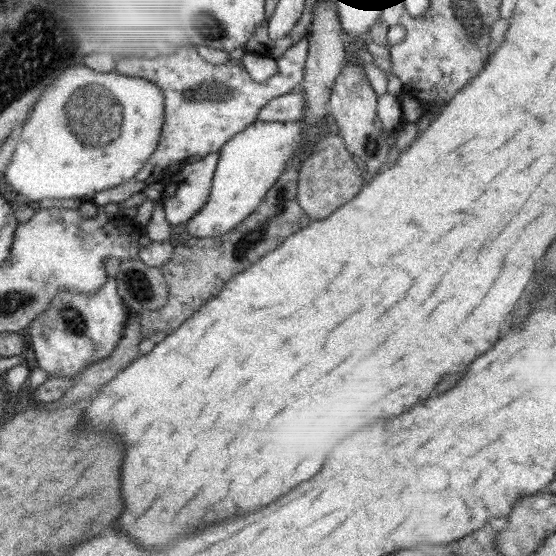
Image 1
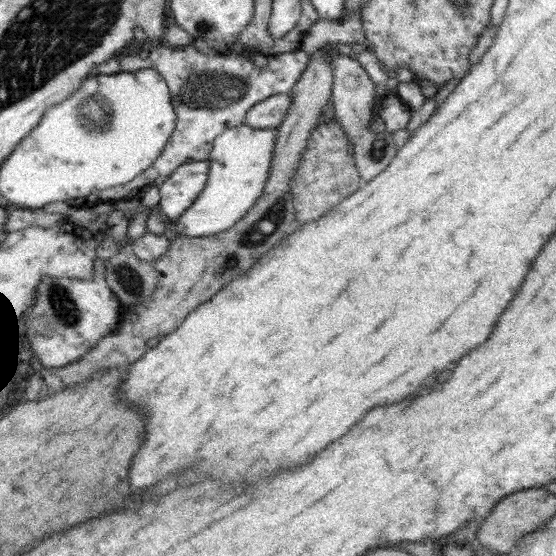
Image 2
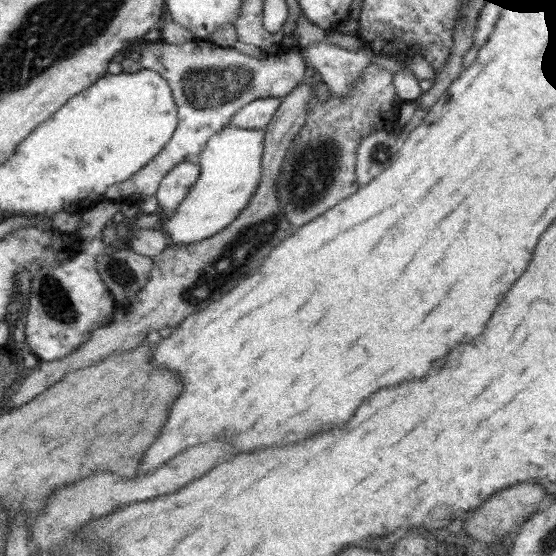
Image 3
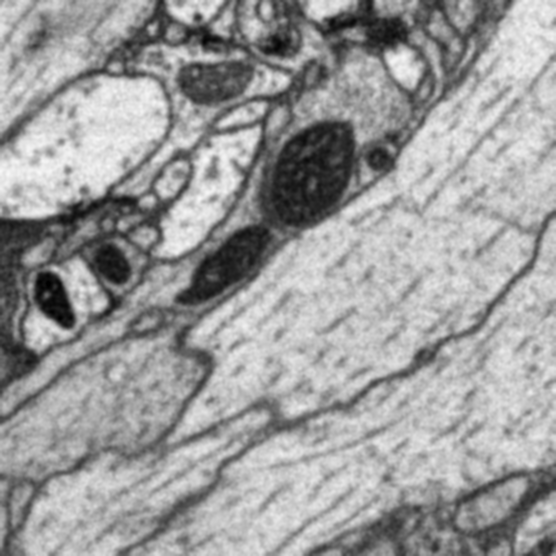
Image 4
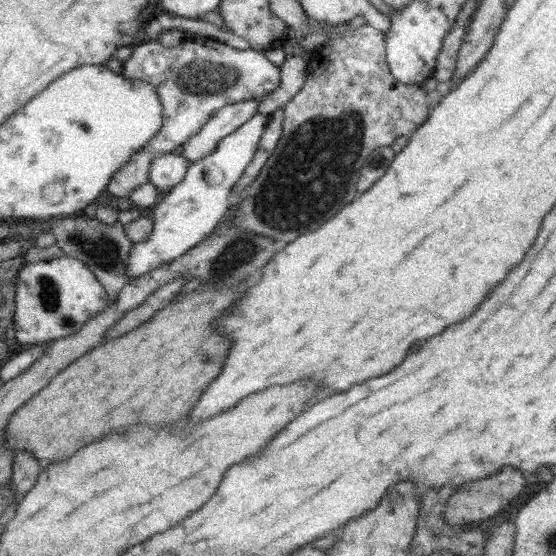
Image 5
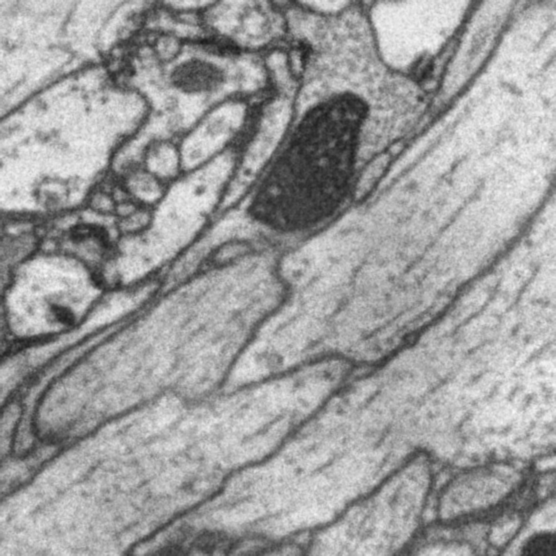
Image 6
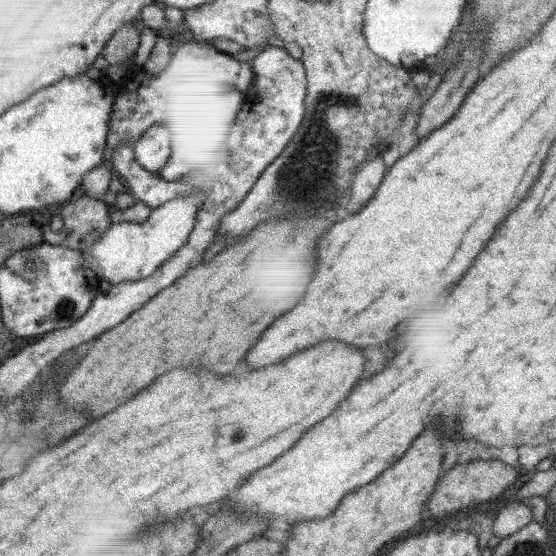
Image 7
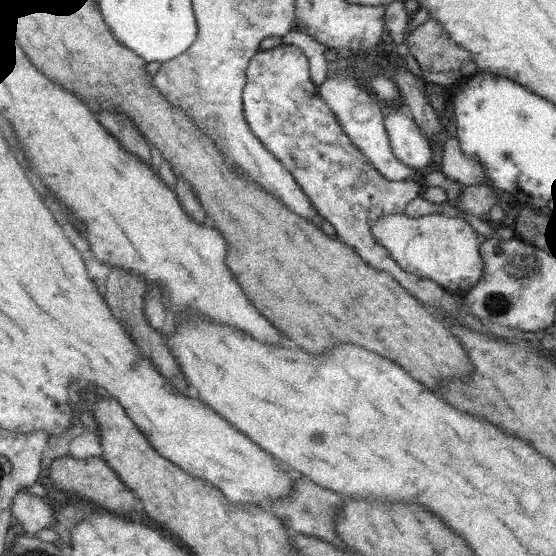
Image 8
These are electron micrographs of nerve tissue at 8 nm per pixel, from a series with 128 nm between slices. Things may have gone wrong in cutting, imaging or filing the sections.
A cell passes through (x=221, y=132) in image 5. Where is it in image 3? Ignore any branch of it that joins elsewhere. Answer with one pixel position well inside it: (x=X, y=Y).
(x=257, y=115)

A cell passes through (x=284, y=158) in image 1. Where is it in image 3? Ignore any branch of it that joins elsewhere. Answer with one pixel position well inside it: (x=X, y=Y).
(x=231, y=167)

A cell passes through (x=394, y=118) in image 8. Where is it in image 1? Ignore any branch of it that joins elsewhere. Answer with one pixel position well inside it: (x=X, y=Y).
(x=184, y=195)

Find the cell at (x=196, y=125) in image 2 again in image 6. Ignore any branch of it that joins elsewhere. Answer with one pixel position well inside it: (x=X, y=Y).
(x=182, y=90)

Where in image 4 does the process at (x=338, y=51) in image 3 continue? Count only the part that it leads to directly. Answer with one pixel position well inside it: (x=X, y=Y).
(x=314, y=48)

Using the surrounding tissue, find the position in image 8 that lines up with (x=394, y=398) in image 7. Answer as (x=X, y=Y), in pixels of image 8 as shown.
(x=161, y=398)

